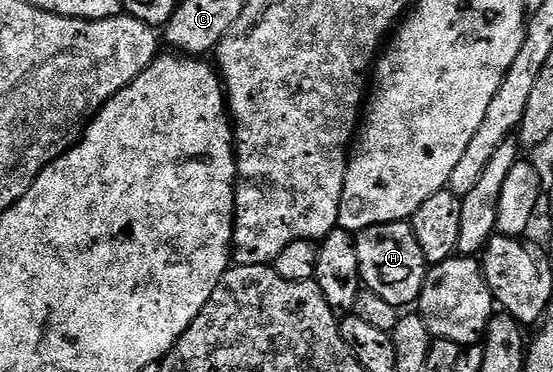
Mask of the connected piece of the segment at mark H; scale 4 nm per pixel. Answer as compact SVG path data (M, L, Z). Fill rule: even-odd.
M408 221L375 224L360 231L356 239L364 289L375 292L375 296L383 296L392 306L412 307L421 294L427 269L423 248L419 248L419 240L415 240L412 225Z

